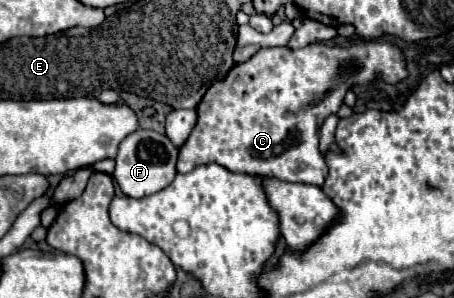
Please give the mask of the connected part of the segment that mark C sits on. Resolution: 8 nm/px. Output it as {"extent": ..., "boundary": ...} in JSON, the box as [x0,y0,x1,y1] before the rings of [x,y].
{"extent":[177,42,407,186],"boundary":[[[361,42],[349,48],[327,44],[307,44],[299,50],[287,46],[261,48],[251,60],[233,66],[225,78],[213,82],[205,92],[197,104],[197,124],[187,142],[179,148],[177,172],[185,174],[201,164],[219,164],[235,174],[263,174],[287,182],[323,186],[327,164],[319,150],[321,124],[329,114],[339,110],[349,88],[355,84],[367,84],[377,76],[391,84],[407,76],[405,58],[397,46],[389,42]]]}

